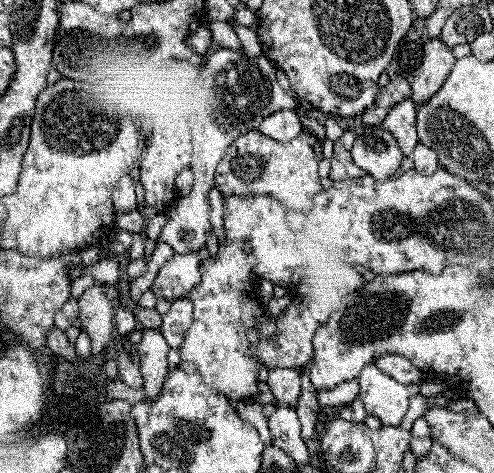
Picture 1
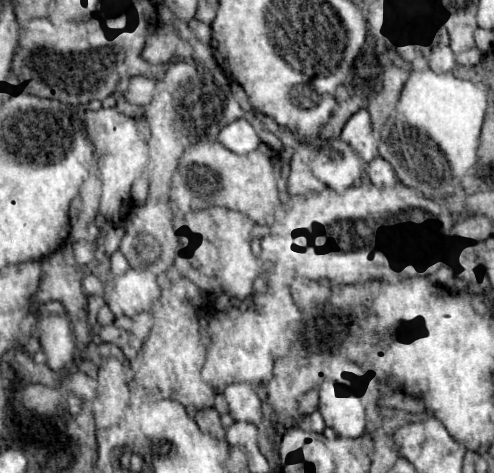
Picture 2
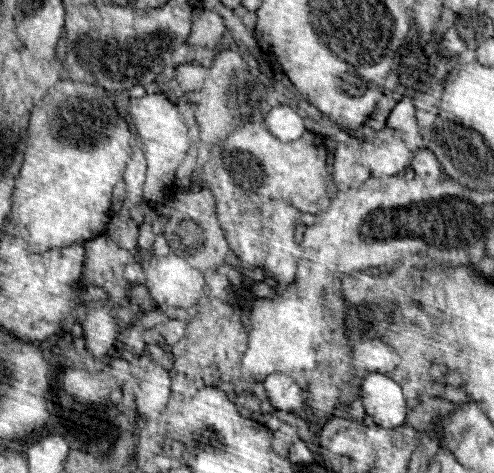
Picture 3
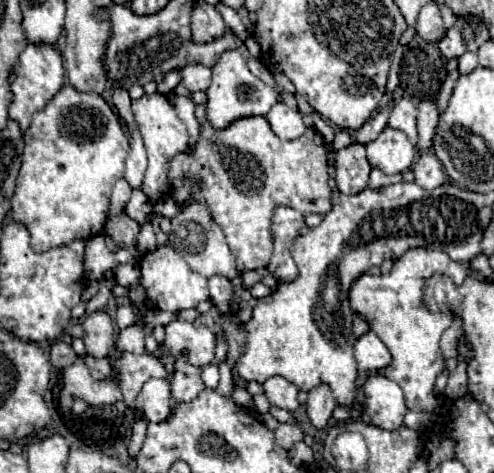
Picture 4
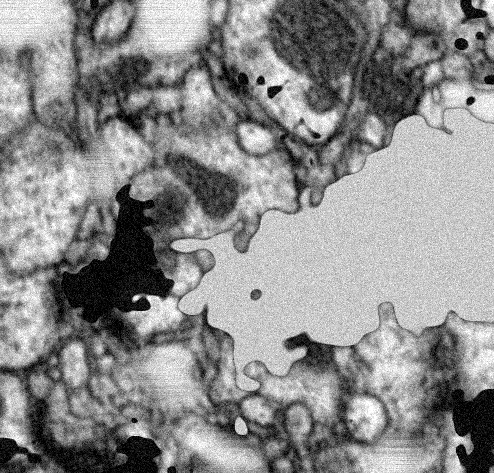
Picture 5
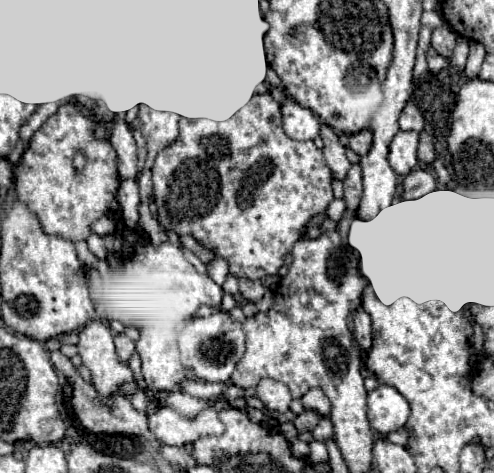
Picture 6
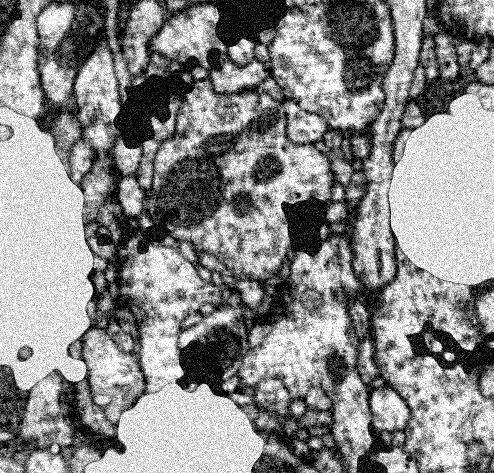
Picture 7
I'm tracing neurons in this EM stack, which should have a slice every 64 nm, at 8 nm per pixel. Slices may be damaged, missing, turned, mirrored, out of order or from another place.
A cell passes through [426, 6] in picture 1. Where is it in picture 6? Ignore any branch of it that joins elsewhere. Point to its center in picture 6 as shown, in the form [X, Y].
[444, 40]

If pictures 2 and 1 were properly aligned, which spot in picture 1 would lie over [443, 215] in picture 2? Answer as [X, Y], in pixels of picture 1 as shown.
[486, 205]

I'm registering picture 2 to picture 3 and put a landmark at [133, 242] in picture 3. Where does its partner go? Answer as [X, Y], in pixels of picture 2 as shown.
[90, 256]

